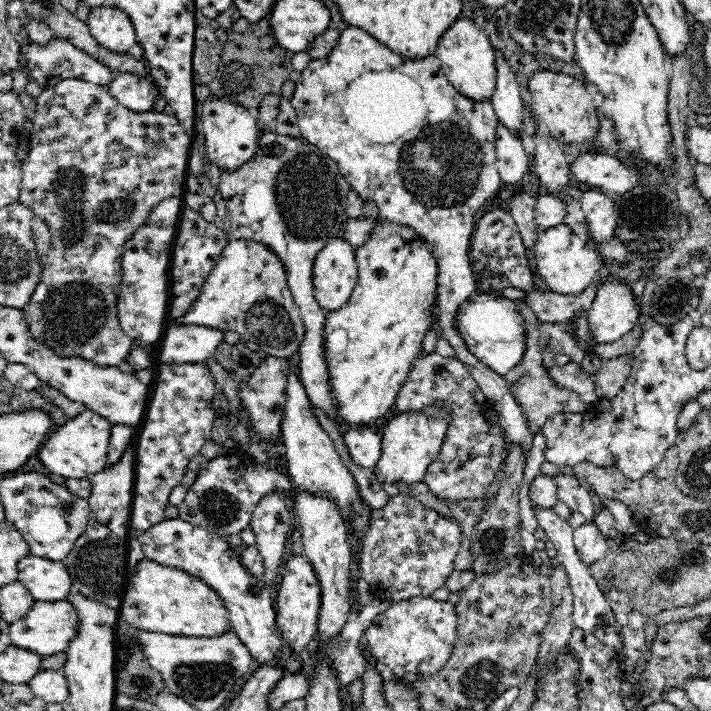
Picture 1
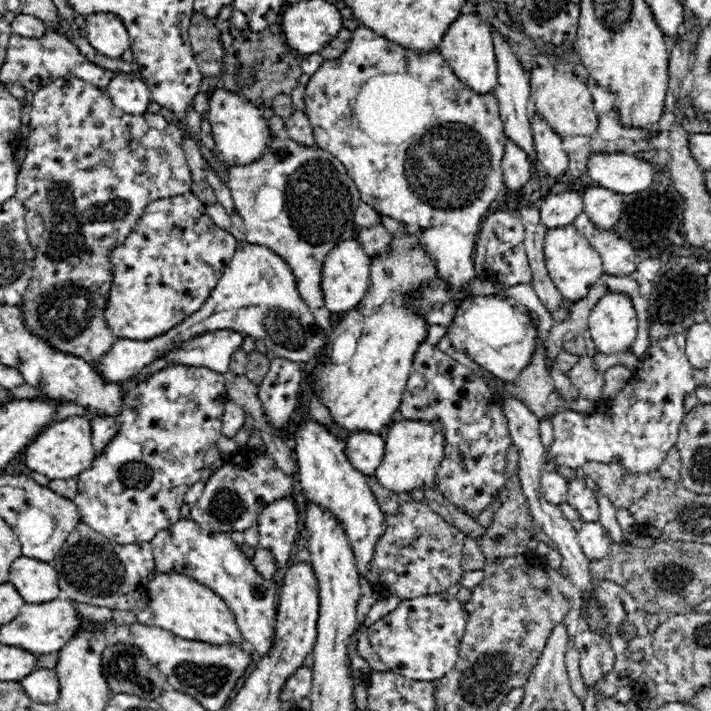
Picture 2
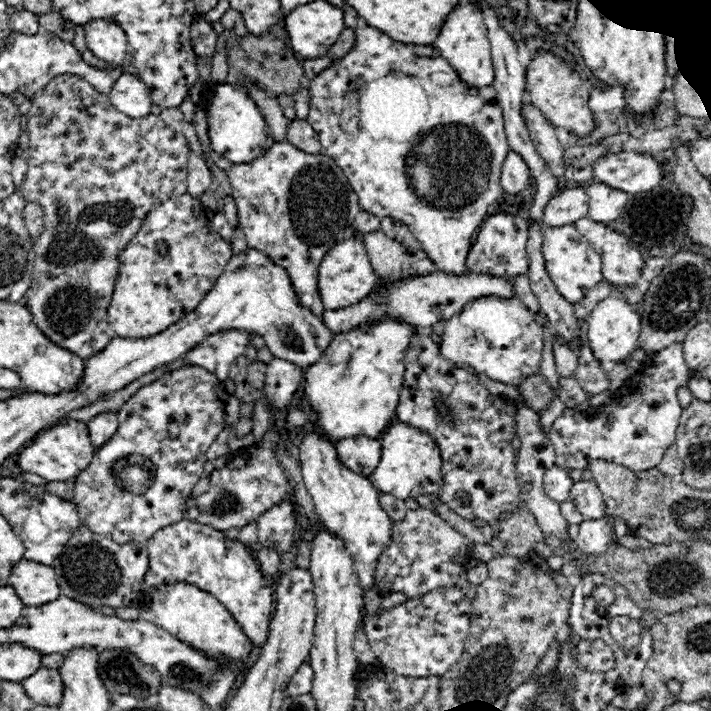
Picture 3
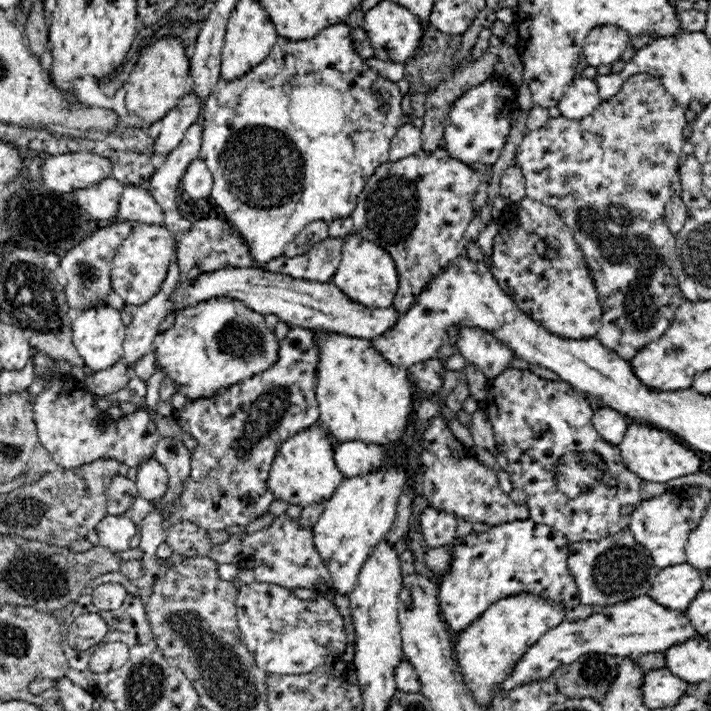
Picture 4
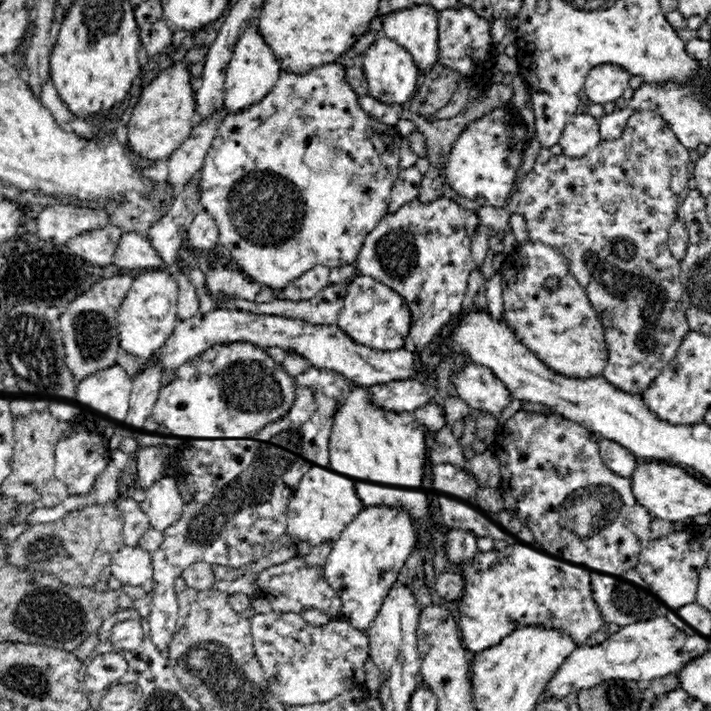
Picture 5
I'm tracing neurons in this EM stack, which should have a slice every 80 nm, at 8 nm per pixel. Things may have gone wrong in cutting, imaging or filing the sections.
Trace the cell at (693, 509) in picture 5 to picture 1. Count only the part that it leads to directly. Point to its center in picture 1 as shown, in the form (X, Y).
(78, 448)

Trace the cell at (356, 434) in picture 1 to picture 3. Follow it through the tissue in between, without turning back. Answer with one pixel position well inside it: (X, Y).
(362, 454)

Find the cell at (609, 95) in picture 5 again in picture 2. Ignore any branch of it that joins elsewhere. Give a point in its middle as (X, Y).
(107, 35)

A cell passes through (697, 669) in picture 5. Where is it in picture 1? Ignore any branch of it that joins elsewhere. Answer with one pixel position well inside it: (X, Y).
(16, 665)

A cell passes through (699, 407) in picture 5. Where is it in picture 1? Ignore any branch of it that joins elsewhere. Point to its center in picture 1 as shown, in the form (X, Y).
(119, 397)

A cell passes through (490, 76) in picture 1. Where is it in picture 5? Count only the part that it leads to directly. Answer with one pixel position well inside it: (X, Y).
(250, 72)

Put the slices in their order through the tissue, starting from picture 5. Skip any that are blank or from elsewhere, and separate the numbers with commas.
5, 4, 3, 2, 1

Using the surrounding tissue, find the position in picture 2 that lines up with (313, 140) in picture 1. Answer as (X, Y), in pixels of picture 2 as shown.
(323, 141)

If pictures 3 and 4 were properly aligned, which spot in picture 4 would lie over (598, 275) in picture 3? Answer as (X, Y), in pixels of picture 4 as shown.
(112, 275)

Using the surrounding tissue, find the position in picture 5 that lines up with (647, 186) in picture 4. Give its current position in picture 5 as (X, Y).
(651, 218)

